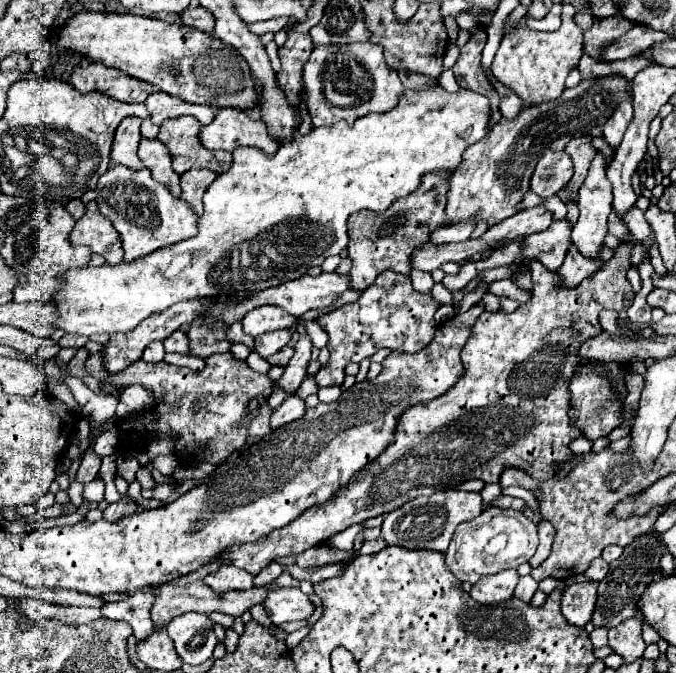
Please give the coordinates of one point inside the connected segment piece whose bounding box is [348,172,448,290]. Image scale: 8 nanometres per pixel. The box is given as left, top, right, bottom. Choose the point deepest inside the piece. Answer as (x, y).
(378, 242)

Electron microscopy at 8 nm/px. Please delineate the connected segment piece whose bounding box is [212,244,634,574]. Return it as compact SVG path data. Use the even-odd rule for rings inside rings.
M620 244L614 258L608 260L590 278L586 278L582 286L578 286L578 290L560 290L560 286L556 286L558 274L548 272L540 262L532 262L532 300L522 304L514 314L506 314L502 310L498 314L480 314L472 328L472 336L462 348L464 376L440 398L406 408L398 418L394 440L374 462L366 464L364 470L354 474L348 486L338 488L328 502L304 510L302 518L288 522L286 526L282 526L282 530L274 530L268 536L262 536L258 542L226 548L212 562L224 560L250 574L258 574L276 558L300 554L302 550L326 542L330 536L350 528L352 524L362 524L368 518L388 514L416 496L428 496L438 490L448 490L464 480L478 478L486 484L498 482L502 470L508 466L522 468L534 478L550 478L554 462L570 458L572 452L568 450L568 444L574 438L582 436L580 430L570 426L570 396L566 394L566 382L570 382L570 374L574 374L578 364L582 364L578 362L578 346L582 346L586 338L600 334L598 314L602 310L610 308L620 312L632 306L634 290L626 280L626 268L630 266L628 254L630 252L626 250L626 246Z

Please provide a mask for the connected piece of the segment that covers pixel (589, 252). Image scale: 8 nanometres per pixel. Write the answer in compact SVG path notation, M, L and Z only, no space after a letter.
M598 152L590 164L588 176L584 184L578 190L578 208L580 208L580 218L576 226L572 228L572 244L578 248L578 252L590 260L598 260L602 256L602 246L604 238L608 234L608 216L612 210L613 194L610 180L606 178L606 162L604 156Z

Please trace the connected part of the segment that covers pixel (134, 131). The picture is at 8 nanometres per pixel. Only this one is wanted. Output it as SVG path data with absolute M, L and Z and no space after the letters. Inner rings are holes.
M124 118L116 130L110 166L126 166L130 170L142 170L142 160L138 158L138 144L140 144L140 118Z

